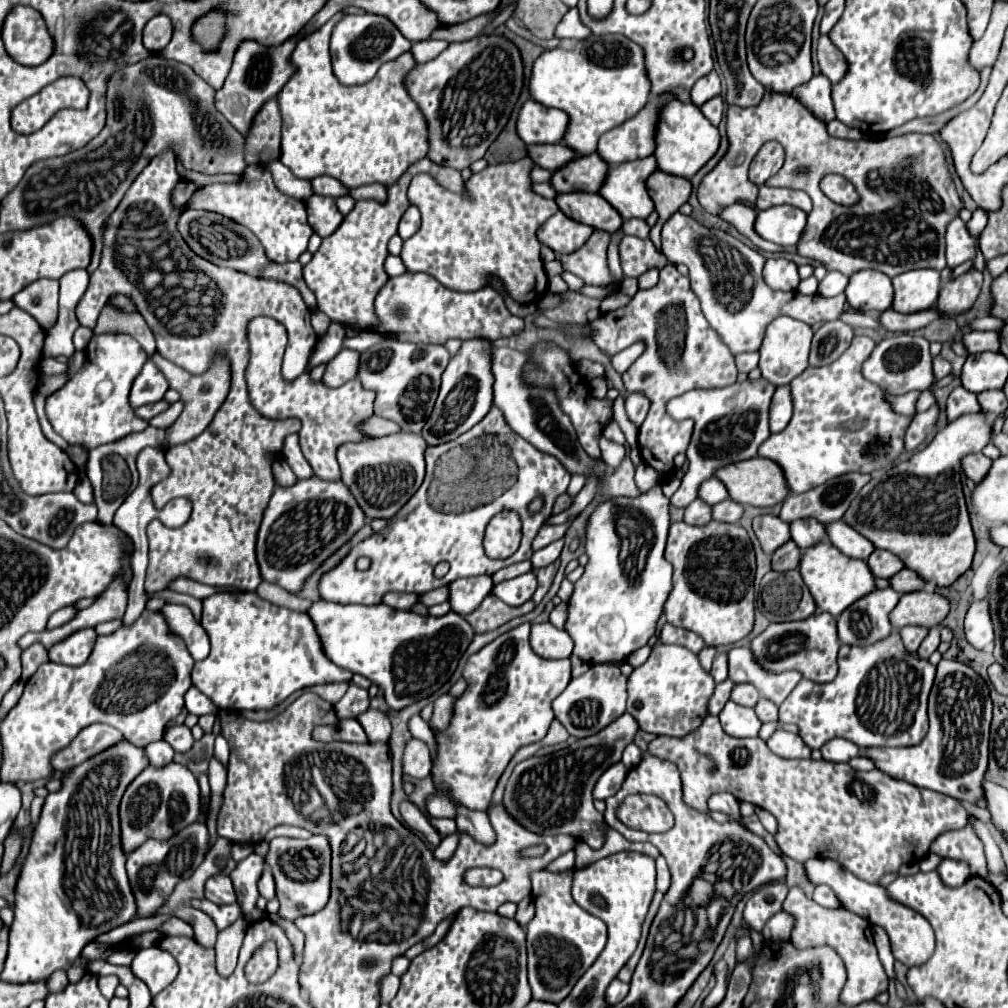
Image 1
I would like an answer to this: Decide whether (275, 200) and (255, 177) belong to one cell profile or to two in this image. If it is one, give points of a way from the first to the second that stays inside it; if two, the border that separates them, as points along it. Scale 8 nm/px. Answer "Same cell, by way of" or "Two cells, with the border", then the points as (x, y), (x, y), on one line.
Same cell, by way of (268, 195)

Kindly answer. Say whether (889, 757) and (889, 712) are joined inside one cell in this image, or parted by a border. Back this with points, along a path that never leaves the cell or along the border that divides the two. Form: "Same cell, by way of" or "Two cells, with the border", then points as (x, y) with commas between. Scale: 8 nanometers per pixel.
Two cells, with the border (850, 740), (854, 744), (862, 746), (862, 748), (910, 747), (918, 745), (926, 737), (929, 730), (928, 702)

